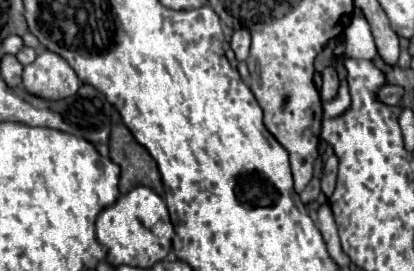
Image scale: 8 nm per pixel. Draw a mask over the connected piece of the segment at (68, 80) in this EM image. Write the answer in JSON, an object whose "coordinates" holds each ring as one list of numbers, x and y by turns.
{"coordinates":[[44,51,34,63,24,67,22,85,30,95,58,101,74,95,80,87,80,79,62,57]]}

